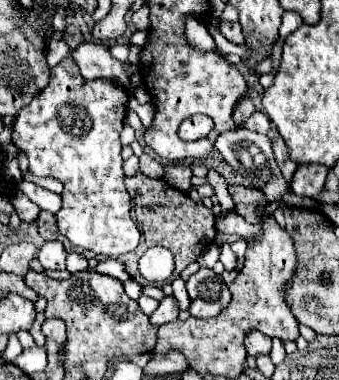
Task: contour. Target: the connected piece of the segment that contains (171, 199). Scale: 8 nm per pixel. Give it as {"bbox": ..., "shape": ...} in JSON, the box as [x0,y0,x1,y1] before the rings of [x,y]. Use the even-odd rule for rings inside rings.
{"bbox":[118,171,216,287],"shape":[[[138,171],[136,175],[132,177],[124,177],[124,185],[130,193],[130,199],[132,199],[132,219],[138,223],[138,229],[142,233],[142,239],[140,239],[140,245],[132,251],[132,253],[126,253],[126,255],[120,255],[118,259],[122,263],[126,263],[126,269],[130,273],[130,277],[140,283],[142,287],[146,285],[154,285],[154,287],[162,287],[162,283],[152,283],[148,279],[144,279],[138,271],[138,257],[142,253],[146,253],[150,247],[154,245],[162,245],[166,249],[172,251],[174,255],[174,261],[176,261],[176,269],[174,273],[170,275],[168,283],[174,281],[176,277],[180,277],[182,269],[196,261],[198,255],[214,243],[214,237],[216,237],[216,227],[214,227],[214,213],[204,205],[204,203],[196,203],[192,201],[192,197],[186,193],[186,191],[180,191],[172,185],[168,185],[164,179],[150,179],[146,177],[142,171]]]}

